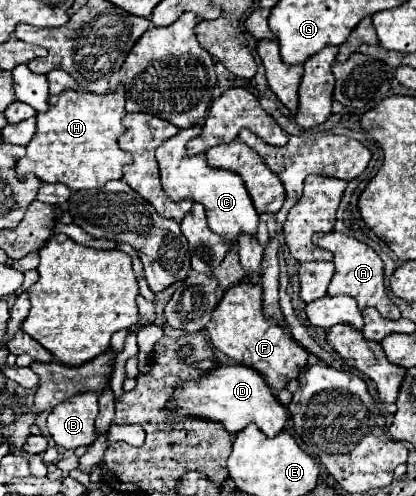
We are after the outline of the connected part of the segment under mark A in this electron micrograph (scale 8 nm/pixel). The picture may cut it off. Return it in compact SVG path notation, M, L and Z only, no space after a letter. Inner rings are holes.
M328 232L328 234L316 234L314 236L314 244L320 248L326 248L334 254L334 264L336 264L336 272L334 278L330 282L328 294L330 296L340 296L340 294L348 294L358 302L358 308L364 310L368 306L376 308L384 318L390 320L398 320L400 318L400 310L398 306L390 300L386 286L384 286L384 262L380 260L380 256L366 246L364 242L352 238L352 236L344 236L338 232Z

